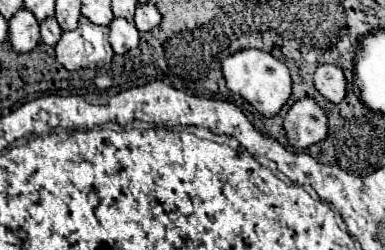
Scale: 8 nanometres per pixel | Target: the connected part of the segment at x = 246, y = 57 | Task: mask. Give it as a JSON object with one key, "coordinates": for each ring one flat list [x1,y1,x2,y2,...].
{"coordinates":[[242,49,222,61,222,75,226,79,226,87,246,99,256,111,260,111,264,117,274,117,288,101,292,93,292,79,288,67,272,57,270,53,264,53,260,49]]}

